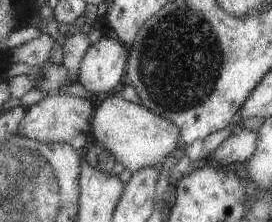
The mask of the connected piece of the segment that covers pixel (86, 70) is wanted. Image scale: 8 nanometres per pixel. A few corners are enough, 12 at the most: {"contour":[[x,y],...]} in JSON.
{"contour":[[120,39],[86,50],[78,81],[94,95],[122,82],[128,59]]}

